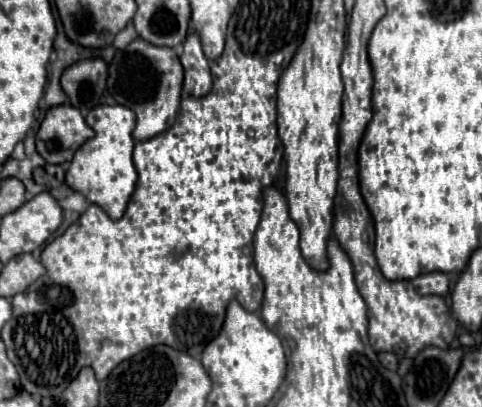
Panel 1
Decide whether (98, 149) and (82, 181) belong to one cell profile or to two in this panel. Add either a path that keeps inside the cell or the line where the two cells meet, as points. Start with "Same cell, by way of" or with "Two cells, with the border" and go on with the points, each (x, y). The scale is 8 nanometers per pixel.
Same cell, by way of (92, 165)

